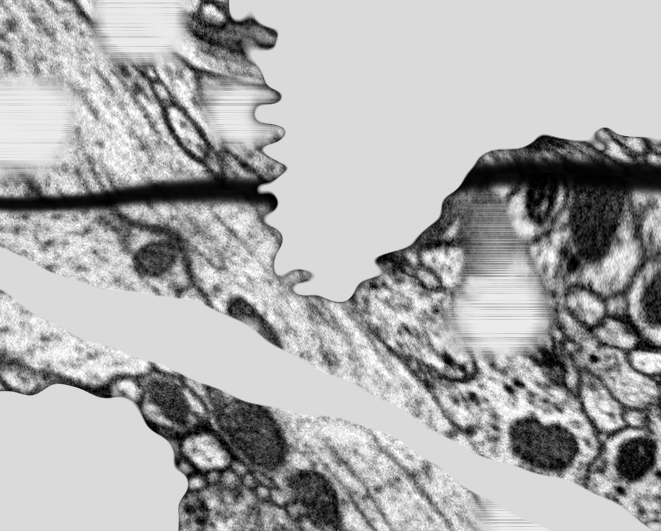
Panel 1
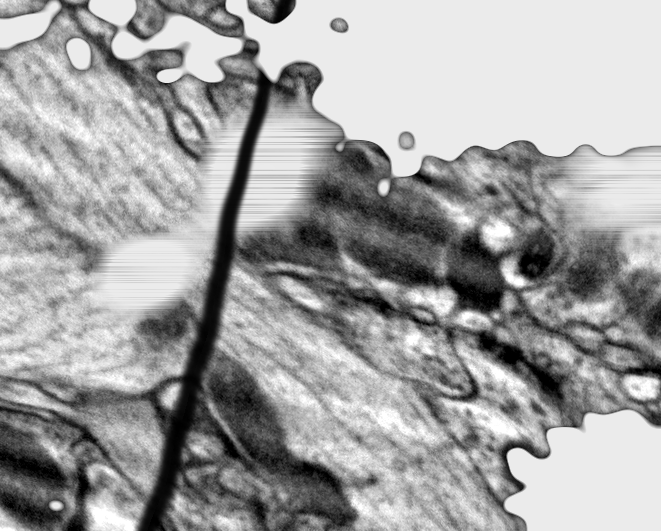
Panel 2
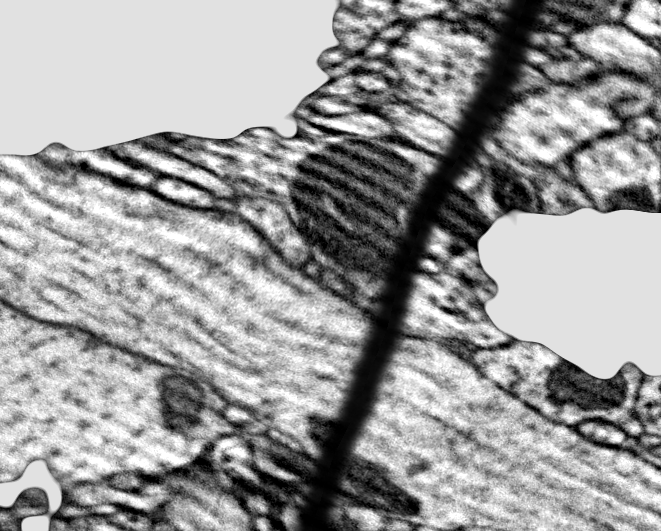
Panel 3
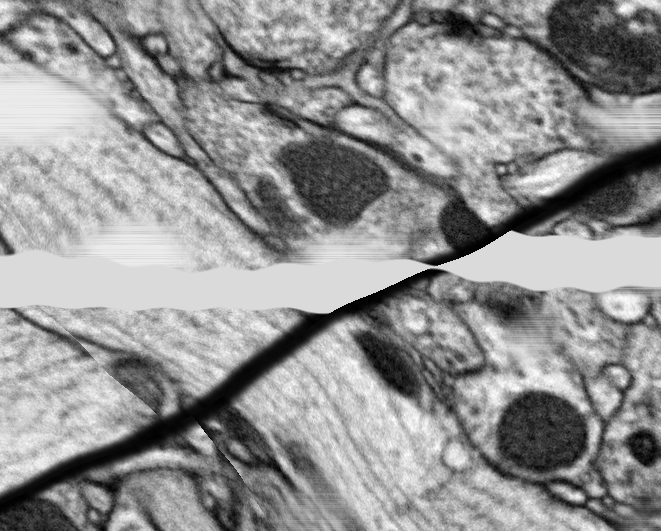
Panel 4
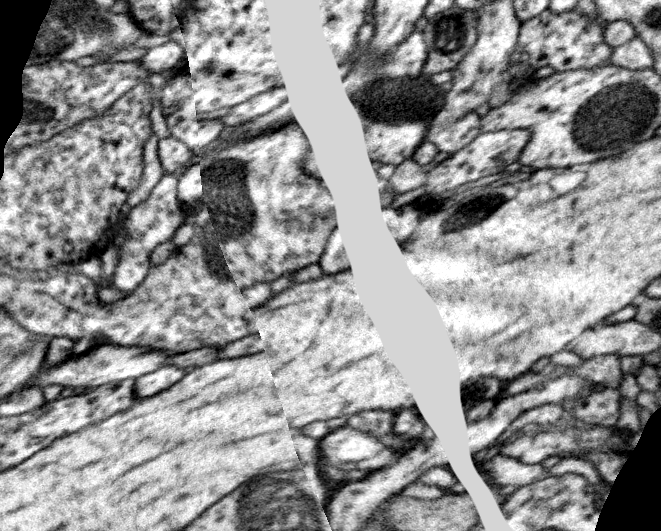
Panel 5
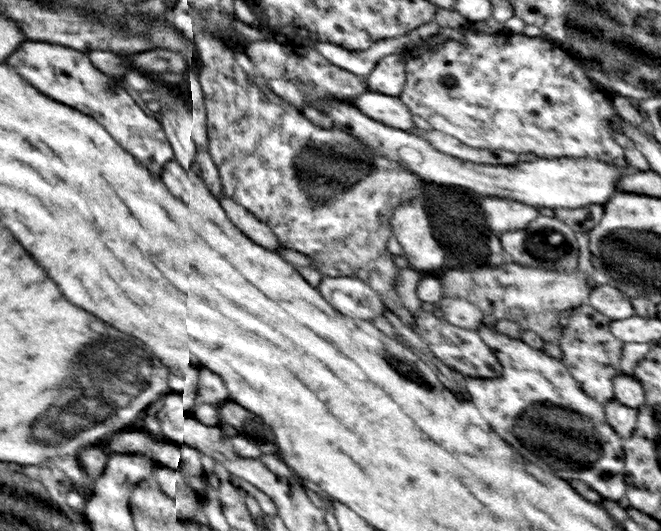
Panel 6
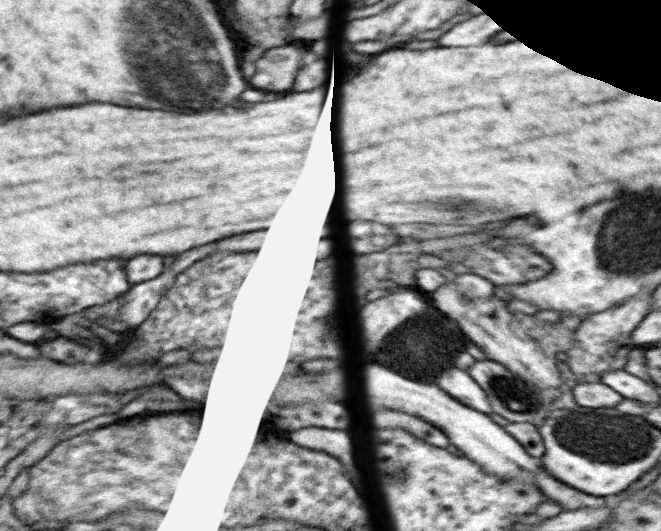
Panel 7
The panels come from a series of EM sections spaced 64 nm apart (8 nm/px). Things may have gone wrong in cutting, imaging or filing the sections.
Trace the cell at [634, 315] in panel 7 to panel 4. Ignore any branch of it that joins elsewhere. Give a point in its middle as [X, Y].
[575, 323]

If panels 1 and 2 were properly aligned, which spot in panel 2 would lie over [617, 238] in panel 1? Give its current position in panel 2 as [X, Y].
[608, 292]

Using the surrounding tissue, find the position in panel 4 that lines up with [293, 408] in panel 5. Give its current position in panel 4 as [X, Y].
[187, 371]

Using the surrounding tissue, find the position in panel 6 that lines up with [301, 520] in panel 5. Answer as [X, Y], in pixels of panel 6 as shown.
[124, 392]

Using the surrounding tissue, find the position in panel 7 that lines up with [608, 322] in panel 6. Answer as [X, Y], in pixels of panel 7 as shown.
[601, 380]

